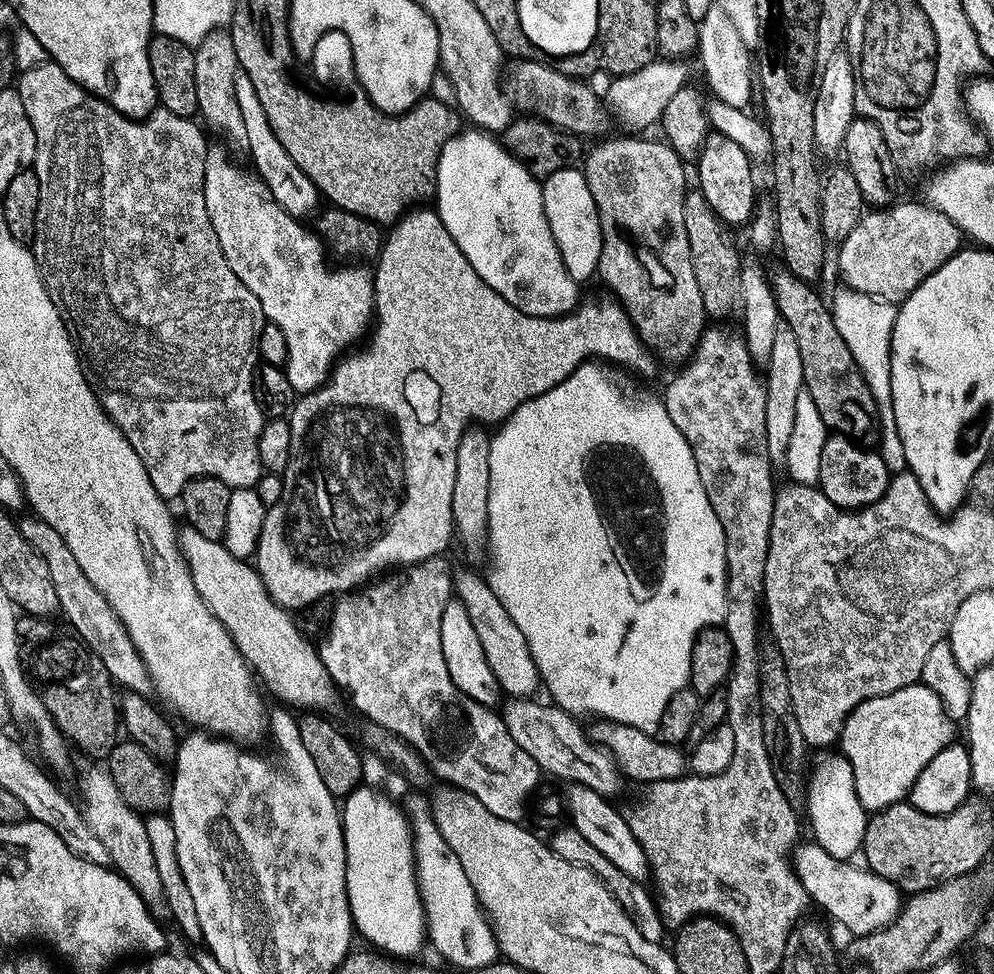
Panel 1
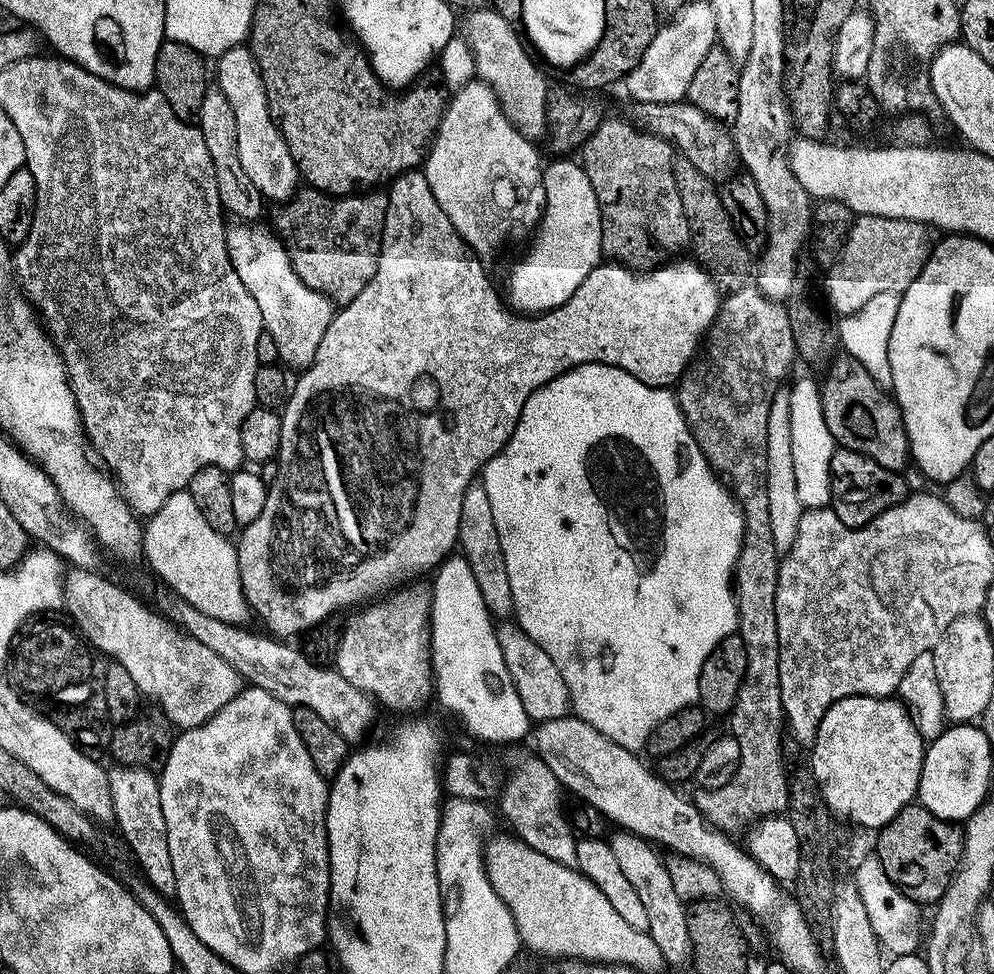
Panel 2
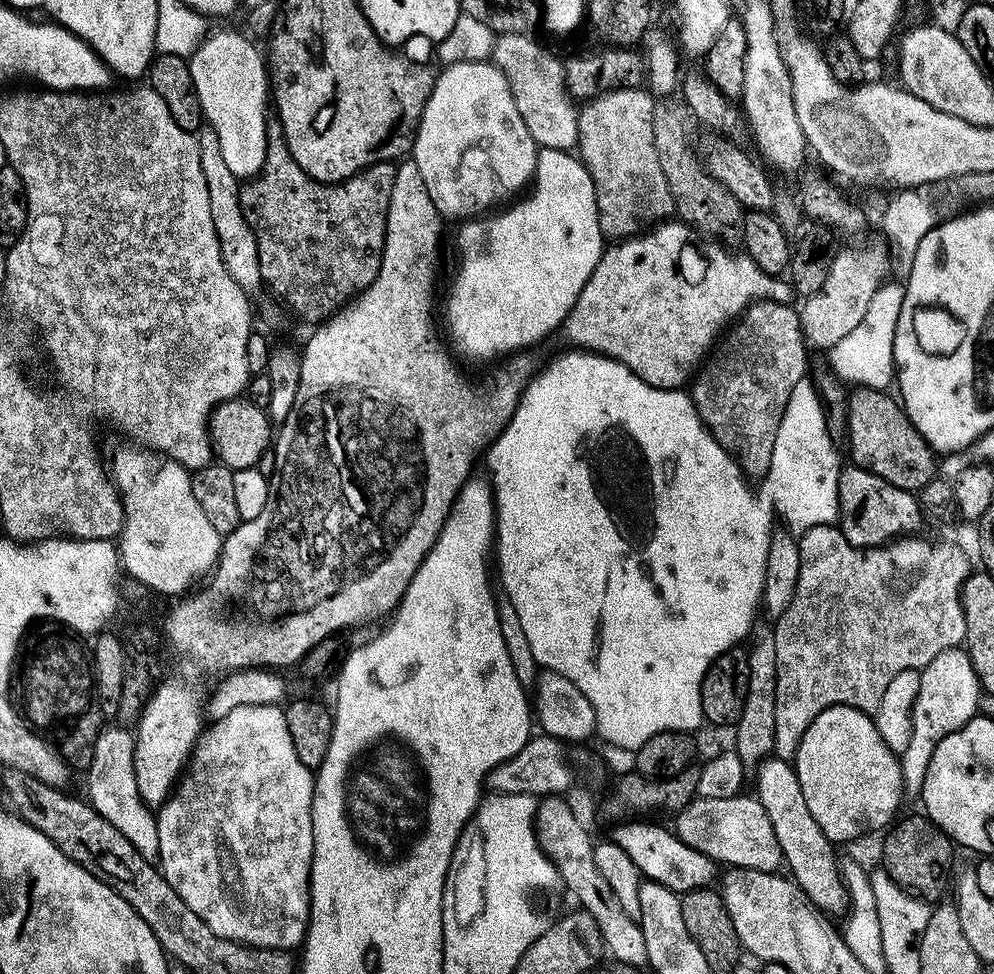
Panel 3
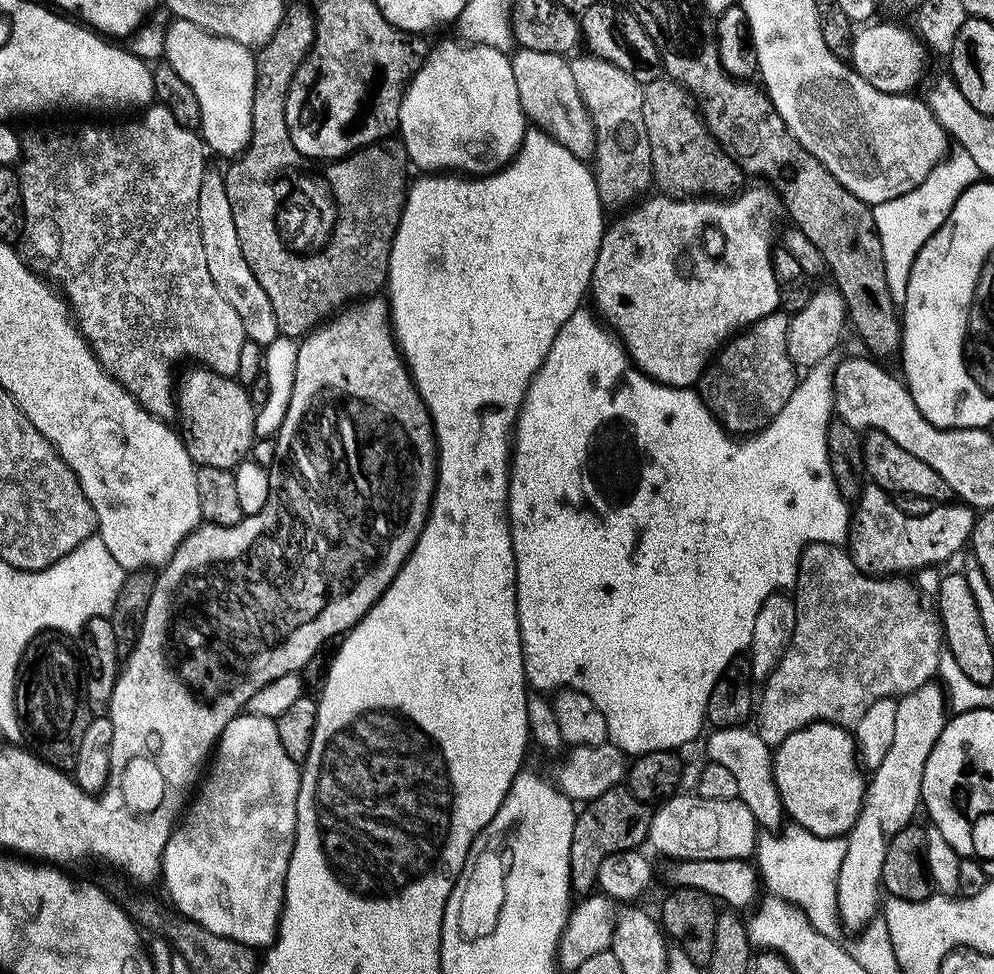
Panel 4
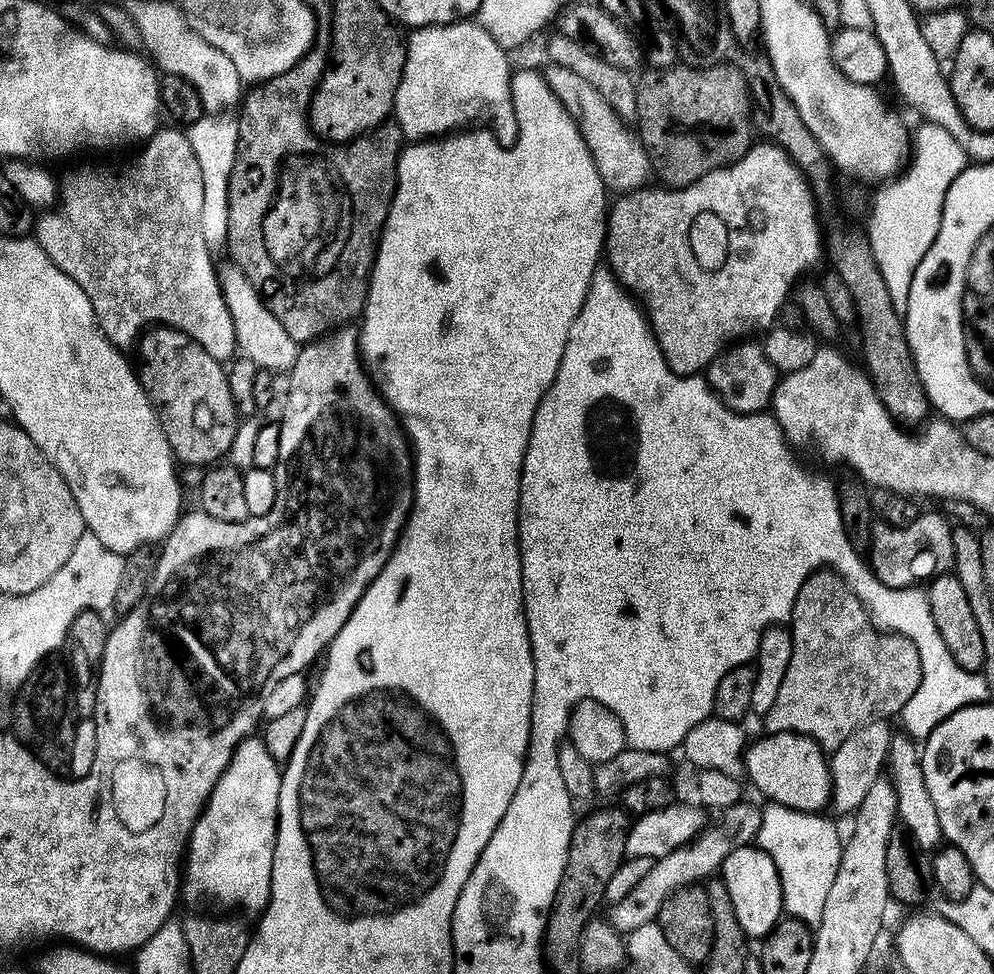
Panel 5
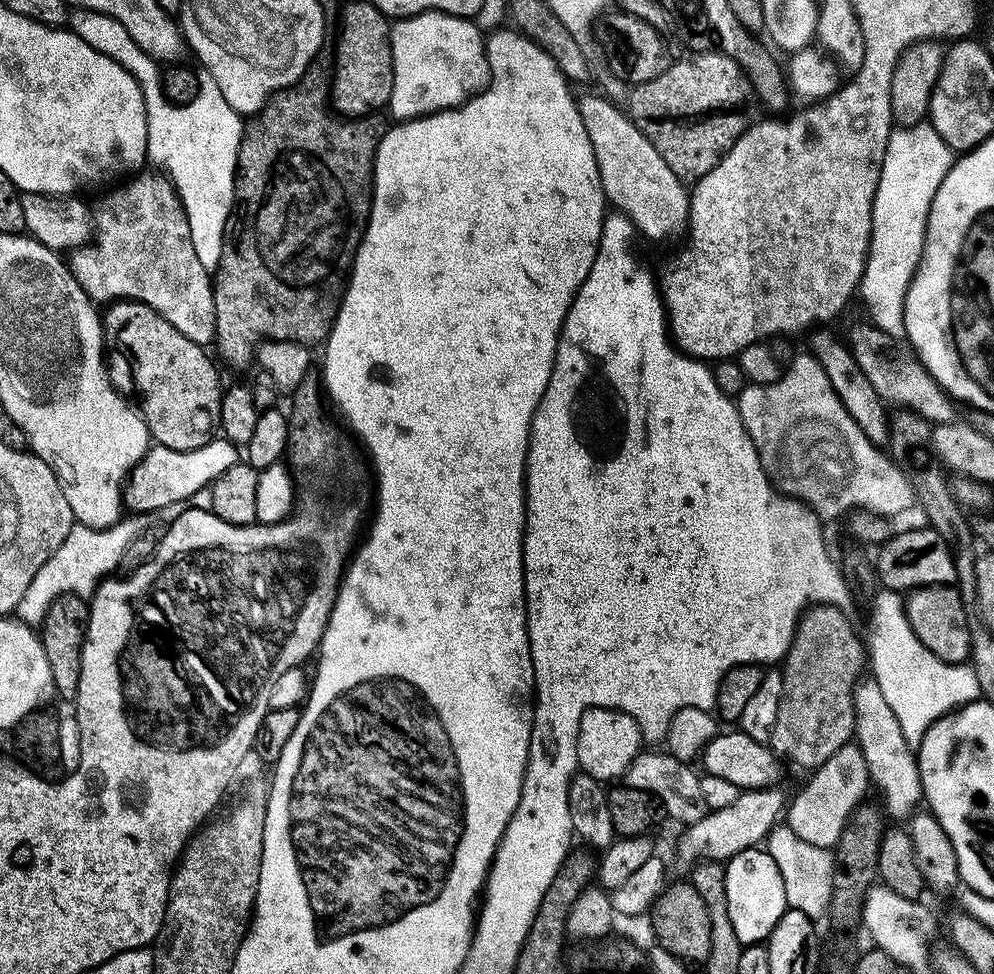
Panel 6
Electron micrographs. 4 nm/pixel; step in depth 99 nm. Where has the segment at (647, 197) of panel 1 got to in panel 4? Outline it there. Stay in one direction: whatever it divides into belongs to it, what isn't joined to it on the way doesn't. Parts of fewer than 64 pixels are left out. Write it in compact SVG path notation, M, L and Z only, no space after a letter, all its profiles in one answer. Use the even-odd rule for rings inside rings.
M591 54L580 55L573 55L568 60L568 65L570 74L574 74L574 86L578 86L578 94L582 94L584 105L588 107L588 113L594 122L596 189L605 209L624 210L647 197L654 184L650 138L646 134L646 122L642 122L644 85L626 74L626 70L614 66L614 62L606 62Z

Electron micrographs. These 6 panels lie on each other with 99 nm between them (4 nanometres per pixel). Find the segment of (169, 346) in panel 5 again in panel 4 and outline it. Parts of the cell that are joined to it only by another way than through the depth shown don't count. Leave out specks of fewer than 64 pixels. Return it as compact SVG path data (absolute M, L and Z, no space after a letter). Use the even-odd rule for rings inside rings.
M203 366L193 367L193 372L188 372L184 377L179 377L178 380L178 391L175 393L176 398L176 406L178 409L178 421L180 420L180 424L178 423L178 431L180 434L180 439L184 441L184 445L186 446L186 450L190 454L190 458L193 462L198 466L218 466L219 468L230 468L235 469L237 464L242 463L244 459L251 453L252 445L256 443L258 437L256 434L256 414L258 411L257 405L252 402L252 393L249 391L245 385L241 384L239 380L231 377L231 376L223 376L222 374L218 374L217 372L211 372L209 368Z

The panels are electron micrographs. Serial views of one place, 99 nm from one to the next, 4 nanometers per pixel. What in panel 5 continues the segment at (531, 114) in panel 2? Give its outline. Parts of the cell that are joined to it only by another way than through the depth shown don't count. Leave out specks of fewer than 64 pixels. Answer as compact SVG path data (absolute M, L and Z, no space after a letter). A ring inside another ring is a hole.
M549 63L547 67L543 69L543 78L558 102L576 121L605 189L612 191L613 188L616 194L643 189L649 183L650 161L633 129L624 125L627 123L612 109L610 102L606 102L590 82L586 82L586 78L574 74L574 70L566 70L566 66Z

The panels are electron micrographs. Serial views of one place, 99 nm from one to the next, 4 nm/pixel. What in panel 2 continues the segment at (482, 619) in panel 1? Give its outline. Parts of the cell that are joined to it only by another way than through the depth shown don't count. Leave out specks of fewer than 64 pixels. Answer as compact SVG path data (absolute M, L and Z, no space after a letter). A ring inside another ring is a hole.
M504 622L496 629L498 646L502 646L502 658L506 658L506 670L510 670L510 678L514 682L514 690L518 690L518 698L522 698L529 721L553 720L569 715L568 681L562 678L558 666L554 666L550 654L534 642L515 622Z

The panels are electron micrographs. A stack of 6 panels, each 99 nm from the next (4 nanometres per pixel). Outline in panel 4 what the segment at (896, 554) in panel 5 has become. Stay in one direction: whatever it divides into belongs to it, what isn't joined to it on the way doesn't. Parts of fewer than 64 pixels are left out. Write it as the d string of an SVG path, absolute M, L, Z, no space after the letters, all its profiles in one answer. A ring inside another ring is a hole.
M865 486L850 508L846 551L867 576L892 578L948 560L969 543L977 513L963 502L937 504L921 517L908 516L884 489Z

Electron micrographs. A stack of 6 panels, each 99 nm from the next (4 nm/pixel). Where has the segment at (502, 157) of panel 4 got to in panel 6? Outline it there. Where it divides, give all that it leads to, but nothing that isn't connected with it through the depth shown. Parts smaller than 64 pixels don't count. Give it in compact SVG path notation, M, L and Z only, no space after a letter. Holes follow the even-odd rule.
M420 12L416 16L397 19L392 24L392 61L394 62L394 90L386 105L392 111L392 120L403 122L430 116L433 112L446 112L483 92L488 86L490 73L488 55L484 53L485 33L475 19L451 16L445 12Z

